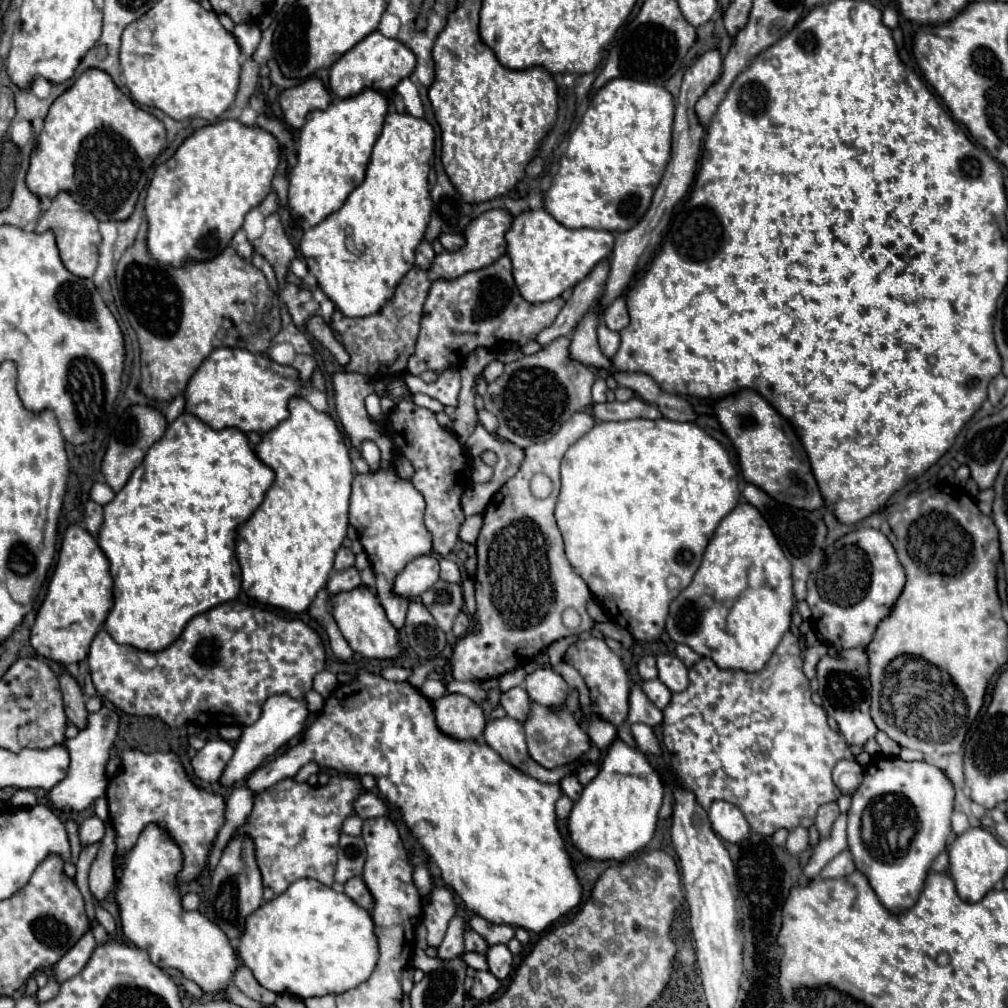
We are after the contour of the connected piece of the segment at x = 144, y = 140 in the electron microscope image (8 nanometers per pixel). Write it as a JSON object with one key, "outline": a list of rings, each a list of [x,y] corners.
{"outline":[[[89,68],[51,104],[43,122],[43,130],[37,136],[37,146],[31,154],[25,182],[27,188],[37,196],[53,198],[57,192],[67,190],[79,204],[89,208],[97,220],[125,220],[131,216],[139,192],[147,184],[147,166],[143,164],[145,158],[153,160],[163,146],[163,122],[125,96],[107,72]]]}

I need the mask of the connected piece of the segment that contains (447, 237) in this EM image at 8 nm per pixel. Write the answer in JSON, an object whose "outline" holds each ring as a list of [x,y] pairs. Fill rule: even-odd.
{"outline":[[[441,234],[441,244],[445,250],[455,250],[459,246],[463,246],[463,236],[461,234]]]}

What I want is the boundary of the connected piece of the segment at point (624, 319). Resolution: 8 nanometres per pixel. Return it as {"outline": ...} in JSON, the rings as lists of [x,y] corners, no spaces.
{"outline":[[[619,296],[605,308],[605,326],[609,330],[619,332],[627,324],[629,324],[629,314],[627,314],[627,306],[625,306],[625,298]]]}

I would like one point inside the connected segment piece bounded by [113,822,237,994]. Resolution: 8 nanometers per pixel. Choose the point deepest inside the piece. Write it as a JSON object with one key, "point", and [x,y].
{"point":[152,918]}

